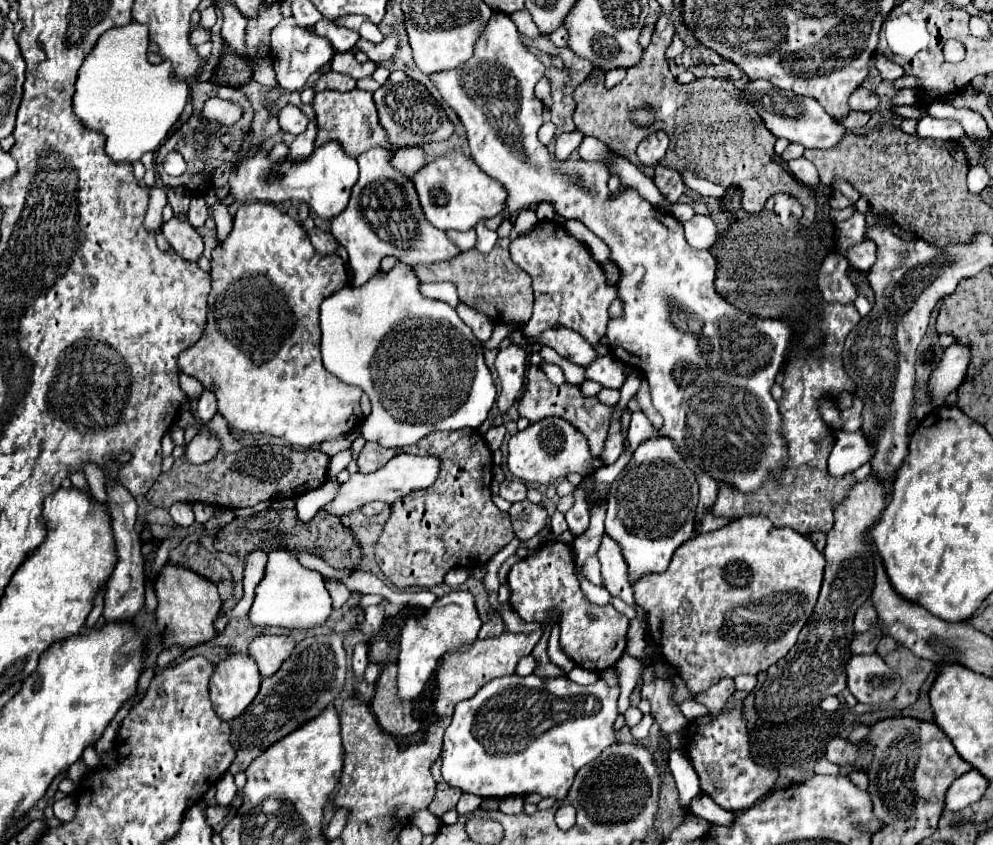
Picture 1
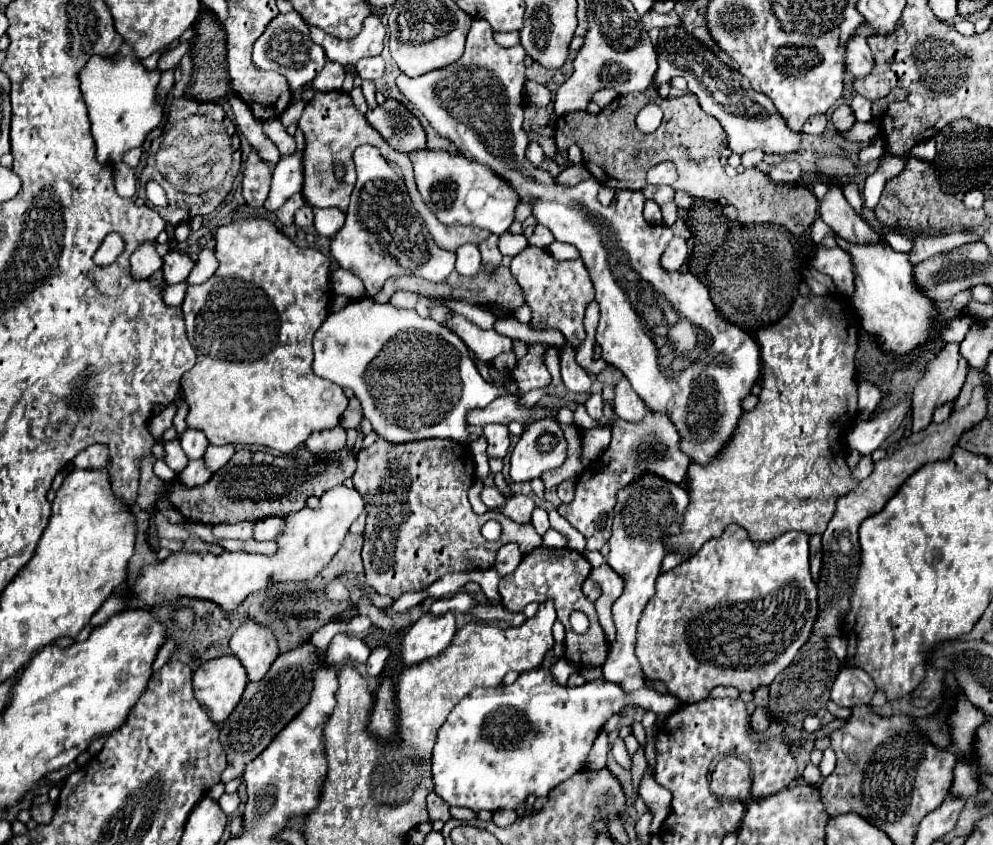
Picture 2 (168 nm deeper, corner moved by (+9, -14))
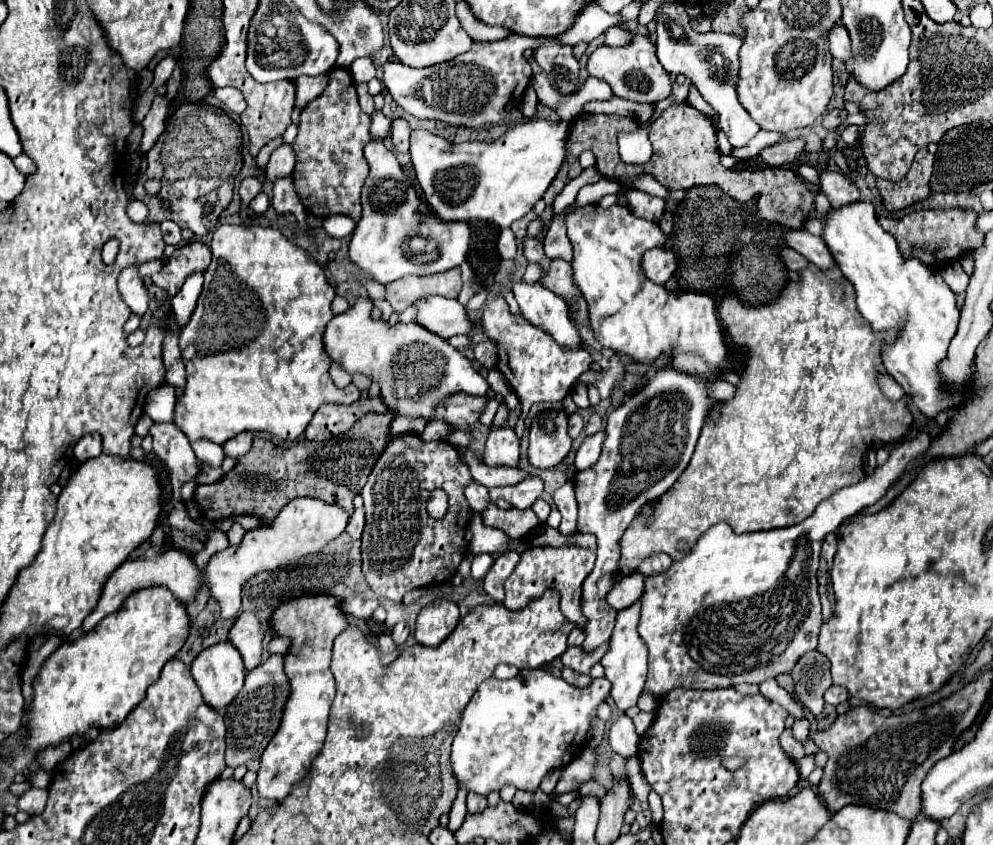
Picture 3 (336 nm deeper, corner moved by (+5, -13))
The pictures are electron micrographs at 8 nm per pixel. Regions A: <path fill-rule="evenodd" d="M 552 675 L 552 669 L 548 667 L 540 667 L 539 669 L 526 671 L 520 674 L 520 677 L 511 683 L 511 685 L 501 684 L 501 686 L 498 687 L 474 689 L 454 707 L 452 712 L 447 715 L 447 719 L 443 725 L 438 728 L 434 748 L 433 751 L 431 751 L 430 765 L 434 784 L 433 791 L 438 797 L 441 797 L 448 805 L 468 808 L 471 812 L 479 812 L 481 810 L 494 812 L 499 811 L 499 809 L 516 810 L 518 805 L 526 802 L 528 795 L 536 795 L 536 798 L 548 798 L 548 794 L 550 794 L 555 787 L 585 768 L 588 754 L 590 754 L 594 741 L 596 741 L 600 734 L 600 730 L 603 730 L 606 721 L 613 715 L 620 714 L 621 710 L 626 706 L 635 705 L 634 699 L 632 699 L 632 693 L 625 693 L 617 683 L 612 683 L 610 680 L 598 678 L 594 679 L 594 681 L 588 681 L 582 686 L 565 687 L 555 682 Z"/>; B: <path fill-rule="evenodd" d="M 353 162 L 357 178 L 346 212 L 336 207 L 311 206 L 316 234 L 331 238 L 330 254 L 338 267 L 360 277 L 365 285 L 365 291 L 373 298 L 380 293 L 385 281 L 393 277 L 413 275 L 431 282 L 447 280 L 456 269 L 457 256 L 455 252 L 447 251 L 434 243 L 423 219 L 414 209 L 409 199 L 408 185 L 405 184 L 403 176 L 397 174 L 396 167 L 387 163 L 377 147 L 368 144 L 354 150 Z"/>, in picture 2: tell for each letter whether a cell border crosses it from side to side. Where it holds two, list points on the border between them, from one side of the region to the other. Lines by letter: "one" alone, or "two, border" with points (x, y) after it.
A: one
B: two, border (345, 212), (341, 227), (331, 238)

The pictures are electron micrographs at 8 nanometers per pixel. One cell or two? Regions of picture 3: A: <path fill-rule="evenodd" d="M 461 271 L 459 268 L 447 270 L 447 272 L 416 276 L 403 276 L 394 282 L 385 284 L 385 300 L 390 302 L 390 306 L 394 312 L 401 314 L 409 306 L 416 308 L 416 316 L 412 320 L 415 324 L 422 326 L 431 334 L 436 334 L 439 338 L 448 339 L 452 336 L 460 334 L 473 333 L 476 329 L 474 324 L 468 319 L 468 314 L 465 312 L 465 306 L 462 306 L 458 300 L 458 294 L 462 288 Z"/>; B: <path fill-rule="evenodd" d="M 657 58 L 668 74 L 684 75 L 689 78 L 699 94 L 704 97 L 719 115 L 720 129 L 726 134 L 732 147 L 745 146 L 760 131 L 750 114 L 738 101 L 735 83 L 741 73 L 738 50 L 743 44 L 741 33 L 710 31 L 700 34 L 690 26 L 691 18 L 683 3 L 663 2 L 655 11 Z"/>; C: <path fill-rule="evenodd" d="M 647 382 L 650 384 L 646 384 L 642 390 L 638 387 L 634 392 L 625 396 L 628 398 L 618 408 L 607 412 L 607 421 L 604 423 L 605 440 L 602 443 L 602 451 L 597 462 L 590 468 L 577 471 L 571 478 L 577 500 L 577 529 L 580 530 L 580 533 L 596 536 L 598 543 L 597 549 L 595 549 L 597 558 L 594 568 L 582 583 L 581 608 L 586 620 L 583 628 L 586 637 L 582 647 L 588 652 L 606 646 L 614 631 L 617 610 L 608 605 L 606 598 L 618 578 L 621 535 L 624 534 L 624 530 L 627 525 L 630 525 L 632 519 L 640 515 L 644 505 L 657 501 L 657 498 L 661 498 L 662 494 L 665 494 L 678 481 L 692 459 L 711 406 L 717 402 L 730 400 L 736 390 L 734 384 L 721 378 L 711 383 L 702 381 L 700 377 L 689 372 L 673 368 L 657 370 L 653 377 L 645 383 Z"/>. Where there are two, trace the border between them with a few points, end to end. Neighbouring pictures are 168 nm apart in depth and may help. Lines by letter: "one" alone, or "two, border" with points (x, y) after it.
A: two, border (455, 299), (439, 294), (425, 294), (422, 297), (418, 297), (411, 305)
B: one
C: one

